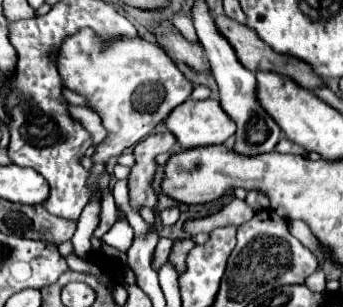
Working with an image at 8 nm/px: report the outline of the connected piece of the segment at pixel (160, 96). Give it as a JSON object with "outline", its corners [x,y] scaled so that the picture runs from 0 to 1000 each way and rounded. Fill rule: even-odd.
{"outline":[[[242,91],[224,111],[213,111],[213,117],[201,117],[201,124],[184,130],[184,150],[172,163],[166,221],[172,221],[172,248],[178,248],[184,280],[254,319],[254,345],[277,371],[289,371],[294,404],[300,404],[300,417],[312,430],[312,443],[306,443],[300,463],[271,469],[271,489],[277,489],[271,508],[265,508],[271,547],[259,554],[265,580],[254,580],[254,612],[271,632],[265,632],[265,658],[248,671],[242,697],[230,704],[224,756],[207,775],[213,808],[219,808],[219,827],[230,840],[254,840],[265,827],[265,769],[271,769],[277,743],[289,736],[289,684],[294,684],[294,671],[289,671],[289,606],[283,606],[283,586],[289,586],[289,567],[306,560],[312,521],[347,508],[364,482],[376,482],[376,476],[399,469],[405,456],[417,456],[423,443],[434,443],[446,430],[446,417],[464,397],[475,397],[499,371],[499,358],[510,345],[522,345],[528,332],[539,332],[557,313],[563,274],[551,261],[539,261],[539,248],[522,235],[522,221],[510,215],[510,202],[458,143],[440,143],[440,137],[405,124],[405,117],[399,124],[318,124],[318,130],[300,130],[265,91]]]}

